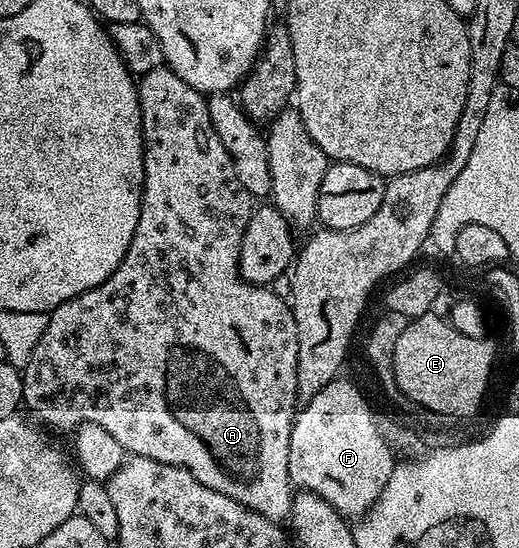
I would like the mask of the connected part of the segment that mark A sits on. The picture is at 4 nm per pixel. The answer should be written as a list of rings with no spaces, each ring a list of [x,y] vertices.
[[[166,67],[142,74],[138,78],[137,88],[143,124],[143,198],[137,231],[133,231],[133,243],[129,243],[125,259],[121,259],[117,271],[113,271],[105,283],[85,291],[71,301],[62,301],[56,309],[51,310],[45,335],[41,335],[37,351],[33,351],[33,359],[29,359],[27,366],[21,370],[23,405],[31,408],[44,426],[52,425],[55,429],[74,431],[81,423],[105,427],[105,431],[109,431],[109,435],[113,435],[113,439],[117,439],[117,443],[121,443],[128,454],[188,469],[197,483],[205,483],[205,487],[213,487],[213,491],[221,491],[221,495],[229,495],[229,499],[279,523],[290,514],[293,496],[293,486],[289,479],[289,439],[291,424],[295,422],[297,412],[299,350],[294,311],[284,298],[282,301],[274,293],[274,288],[251,285],[240,278],[241,239],[253,212],[253,198],[249,191],[245,191],[245,187],[241,187],[241,179],[237,179],[229,151],[225,151],[225,143],[221,143],[217,131],[211,126],[208,98],[189,87],[185,79]]]

